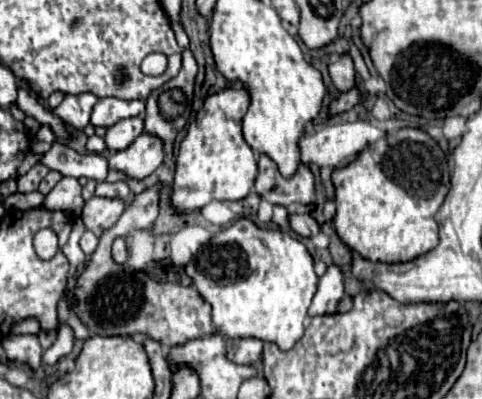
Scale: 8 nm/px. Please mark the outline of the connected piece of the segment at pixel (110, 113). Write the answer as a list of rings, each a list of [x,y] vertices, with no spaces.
[[[104,97],[94,105],[92,125],[94,127],[112,127],[120,119],[136,117],[144,109],[144,101],[124,101],[116,97]]]

